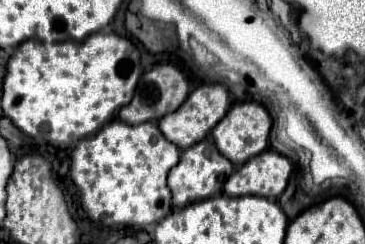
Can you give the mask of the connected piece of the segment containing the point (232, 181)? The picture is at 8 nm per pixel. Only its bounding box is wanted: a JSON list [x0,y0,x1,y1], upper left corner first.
[224,150,292,200]

